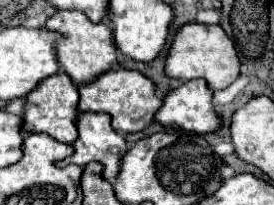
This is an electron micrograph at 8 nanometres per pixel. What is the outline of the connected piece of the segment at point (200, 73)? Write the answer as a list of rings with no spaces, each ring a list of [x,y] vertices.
[[[189,23],[183,25],[181,31],[175,35],[167,63],[165,63],[165,73],[173,79],[179,81],[191,81],[191,79],[205,79],[213,91],[229,87],[237,77],[241,69],[241,59],[237,55],[235,43],[231,37],[223,31],[221,25],[201,25],[201,23]]]

